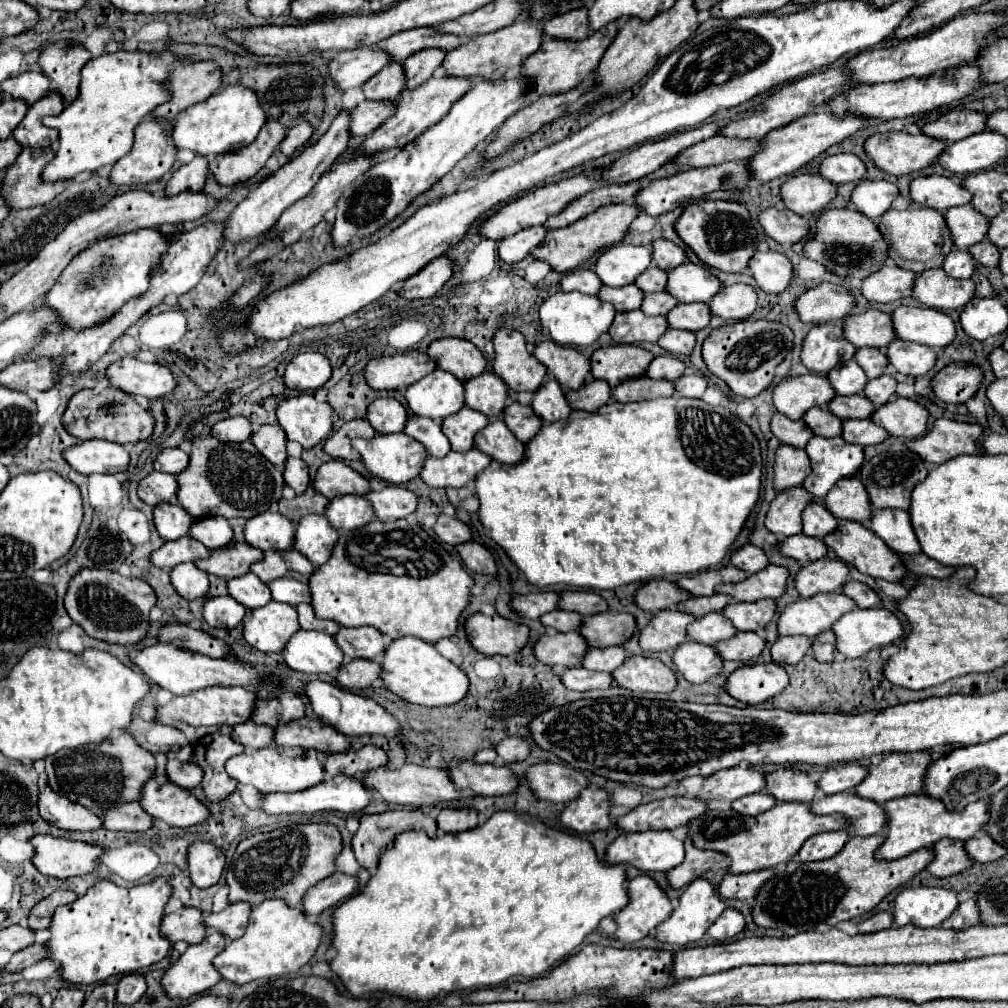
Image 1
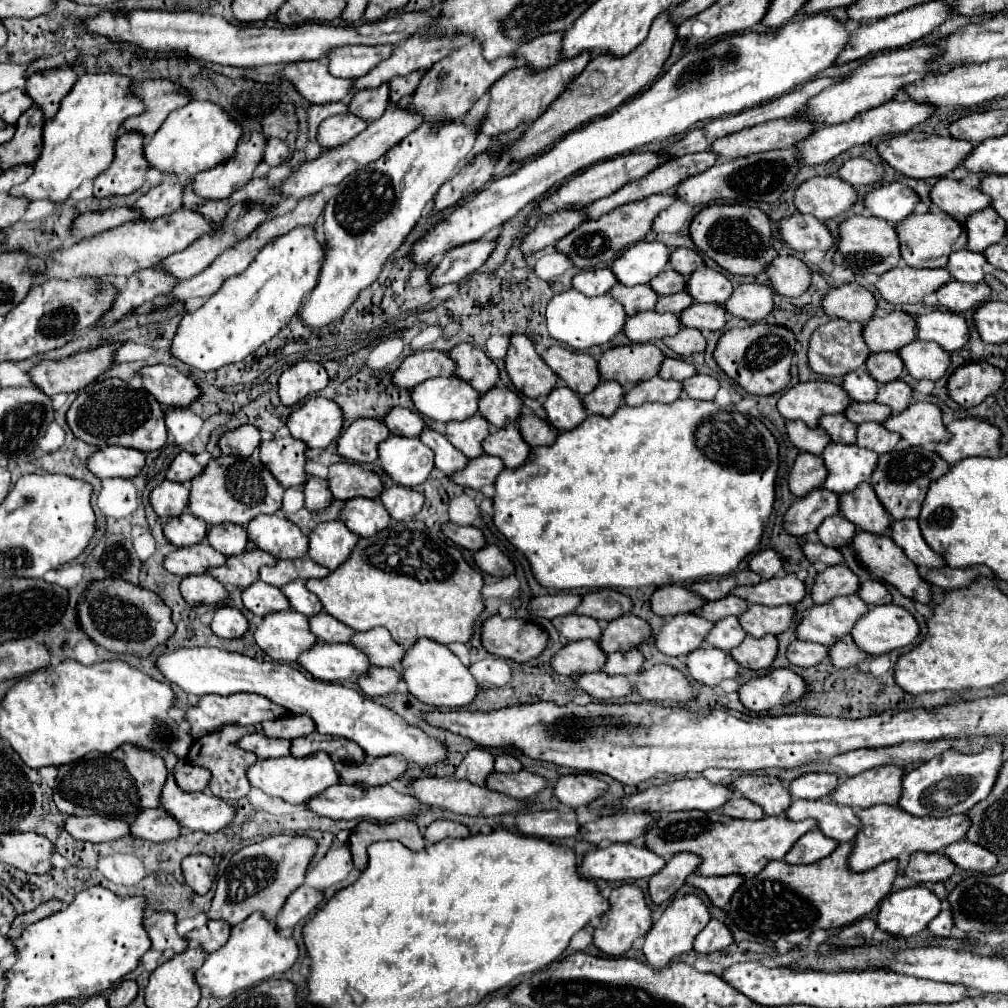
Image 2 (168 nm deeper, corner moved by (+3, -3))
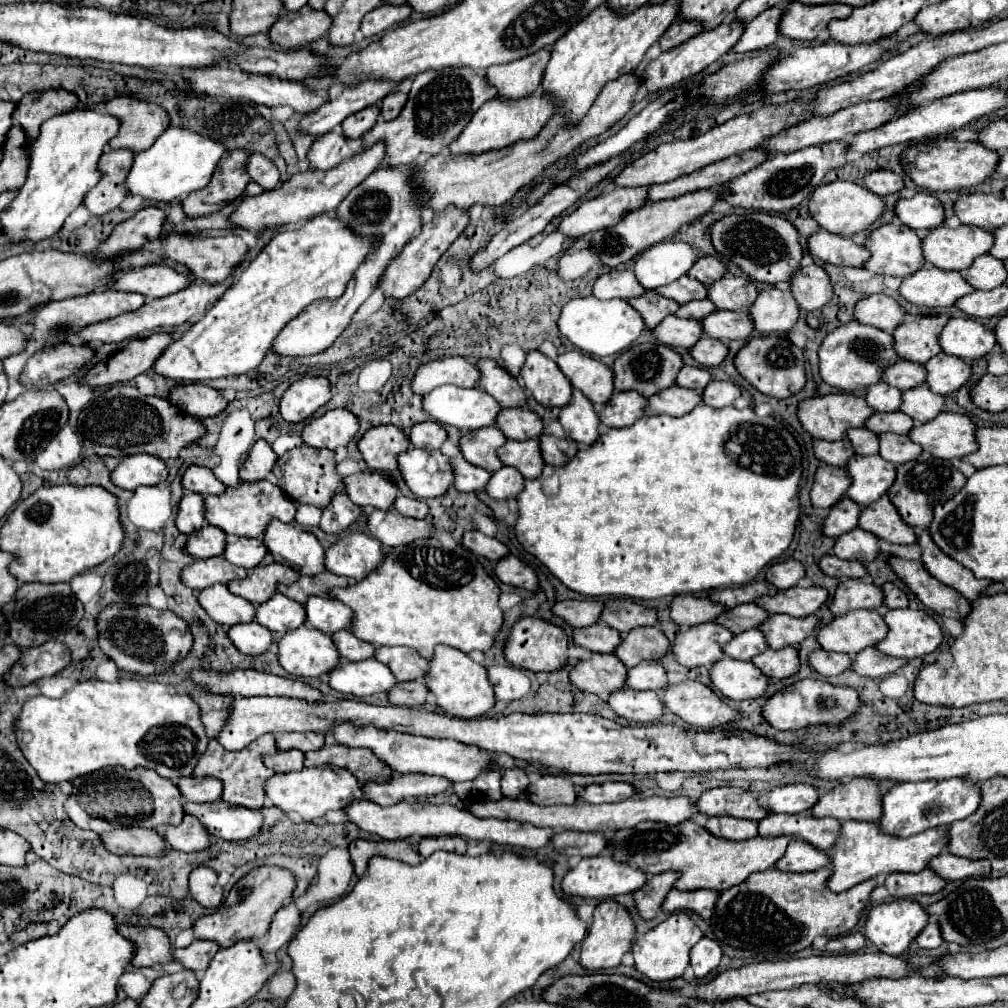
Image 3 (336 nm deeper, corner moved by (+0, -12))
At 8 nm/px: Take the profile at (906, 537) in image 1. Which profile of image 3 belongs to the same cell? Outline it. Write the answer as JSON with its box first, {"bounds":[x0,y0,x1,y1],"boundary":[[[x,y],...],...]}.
{"bounds":[916,530,990,600],"boundary":[[[924,530],[918,534],[916,544],[922,550],[922,564],[926,566],[926,570],[940,580],[942,584],[958,590],[964,598],[968,600],[976,600],[980,596],[980,592],[990,584],[984,580],[976,580],[968,568],[964,568],[962,564],[958,564],[956,560],[952,560],[950,556],[946,556],[930,538],[930,534]]]}

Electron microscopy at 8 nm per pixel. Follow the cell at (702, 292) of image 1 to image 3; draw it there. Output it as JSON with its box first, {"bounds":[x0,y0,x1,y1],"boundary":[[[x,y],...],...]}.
{"bounds":[708,274,758,312],"boundary":[[[726,274],[708,286],[708,298],[714,302],[718,310],[734,310],[744,312],[756,300],[758,290],[752,280],[746,276],[732,276]]]}

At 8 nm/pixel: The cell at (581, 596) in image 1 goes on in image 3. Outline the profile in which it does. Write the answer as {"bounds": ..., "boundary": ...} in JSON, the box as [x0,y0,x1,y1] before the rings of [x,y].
{"bounds":[600,598,656,634],"boundary":[[[610,598],[604,602],[600,620],[620,634],[626,634],[638,626],[656,626],[656,610],[630,598]]]}

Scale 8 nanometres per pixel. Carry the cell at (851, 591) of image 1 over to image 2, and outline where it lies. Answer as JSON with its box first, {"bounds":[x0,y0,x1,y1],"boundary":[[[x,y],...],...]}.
{"bounds":[859,579,891,607],"boundary":[[[869,579],[869,581],[865,581],[865,583],[861,585],[861,589],[859,589],[859,597],[861,597],[867,605],[871,605],[871,607],[891,603],[891,593],[887,591],[887,587],[885,587],[879,579]]]}

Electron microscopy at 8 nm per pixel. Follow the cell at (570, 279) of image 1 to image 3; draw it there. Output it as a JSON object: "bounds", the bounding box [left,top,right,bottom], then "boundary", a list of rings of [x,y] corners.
{"bounds":[592,270,646,300],"boundary":[[[610,270],[608,274],[600,276],[592,288],[592,296],[596,296],[598,300],[612,300],[612,298],[628,300],[644,292],[646,290],[636,282],[630,270]]]}

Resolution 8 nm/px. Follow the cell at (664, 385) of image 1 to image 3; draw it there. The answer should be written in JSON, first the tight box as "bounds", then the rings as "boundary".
{"bounds":[644,386,700,416],"boundary":[[[670,386],[666,390],[660,390],[658,394],[648,398],[648,406],[644,414],[668,414],[668,416],[684,416],[694,406],[700,404],[700,394],[696,390],[688,390],[682,386]]]}

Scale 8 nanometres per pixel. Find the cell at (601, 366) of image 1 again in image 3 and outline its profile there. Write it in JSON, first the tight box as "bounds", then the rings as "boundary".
{"bounds":[612,342,684,398],"boundary":[[[646,342],[646,344],[636,344],[636,346],[630,346],[626,352],[622,352],[614,366],[612,366],[612,372],[614,372],[614,390],[616,392],[624,392],[624,390],[636,390],[638,394],[642,394],[644,398],[668,388],[674,384],[676,380],[676,374],[678,370],[684,366],[680,354],[676,354],[672,348],[668,346],[662,346],[662,344],[652,344],[652,342]]]}

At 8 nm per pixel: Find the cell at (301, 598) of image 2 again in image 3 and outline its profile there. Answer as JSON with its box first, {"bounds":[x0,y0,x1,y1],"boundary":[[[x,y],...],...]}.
{"bounds":[304,596,352,634],"boundary":[[[310,596],[304,604],[306,620],[324,634],[334,634],[350,626],[352,610],[338,600],[326,600],[318,596]]]}

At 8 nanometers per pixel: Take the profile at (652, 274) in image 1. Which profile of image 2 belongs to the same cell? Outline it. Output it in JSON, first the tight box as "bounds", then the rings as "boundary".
{"bounds":[649,269,687,295],"boundary":[[[667,269],[663,271],[661,275],[653,277],[653,281],[649,283],[659,295],[673,295],[673,293],[681,293],[685,291],[685,285],[687,285],[687,279],[677,273],[675,269]]]}

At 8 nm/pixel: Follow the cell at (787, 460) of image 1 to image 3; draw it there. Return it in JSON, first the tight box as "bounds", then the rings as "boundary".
{"bounds":[810,464,848,508],"boundary":[[[820,464],[810,490],[812,506],[830,508],[844,496],[844,490],[848,490],[848,476],[844,474],[844,468]]]}

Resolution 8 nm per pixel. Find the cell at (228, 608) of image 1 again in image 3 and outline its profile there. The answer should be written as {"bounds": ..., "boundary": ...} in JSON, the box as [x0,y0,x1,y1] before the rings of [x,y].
{"bounds":[228,622,274,654],"boundary":[[[248,622],[248,624],[234,624],[228,630],[228,638],[232,644],[242,652],[242,654],[262,654],[274,644],[274,634],[260,626],[258,622]]]}

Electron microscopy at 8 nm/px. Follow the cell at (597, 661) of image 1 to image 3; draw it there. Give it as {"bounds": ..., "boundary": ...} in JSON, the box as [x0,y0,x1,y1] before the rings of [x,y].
{"bounds":[626,660,668,690],"boundary":[[[646,660],[634,668],[628,668],[626,686],[634,690],[662,690],[668,684],[666,670],[658,660]]]}

